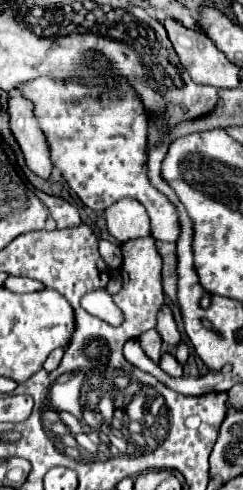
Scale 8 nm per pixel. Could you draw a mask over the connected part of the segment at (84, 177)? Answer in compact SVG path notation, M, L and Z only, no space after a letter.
M40 77L24 87L24 95L34 103L34 115L50 143L52 163L62 171L62 177L66 179L70 189L80 197L80 201L86 207L90 207L92 211L104 211L122 197L134 197L146 207L152 219L154 239L172 243L178 239L180 223L176 207L166 199L166 195L162 195L148 181L148 155L146 155L148 123L146 123L146 111L142 103L134 97L134 93L122 95L122 87L118 87L116 91L100 91L100 87L84 87L70 81L54 83L52 79Z

